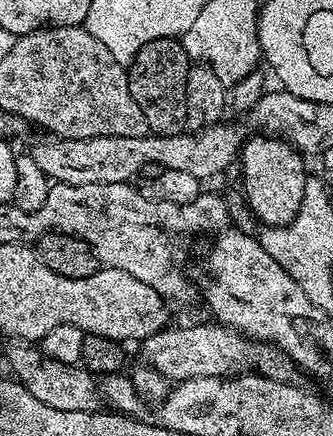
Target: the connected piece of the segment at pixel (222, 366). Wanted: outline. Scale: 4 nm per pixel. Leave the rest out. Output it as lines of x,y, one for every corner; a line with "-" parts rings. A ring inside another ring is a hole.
219,322
212,324
192,324
189,328
172,328
165,326
159,332
150,334
146,339
139,341
140,356
145,365
162,374
169,382
193,380
194,378
210,378
233,375
232,355
236,352
237,369
248,370
256,360
255,375
265,376
274,382
297,383
302,373
285,352
277,352
271,346
257,347
247,336
236,332
233,328
226,328

